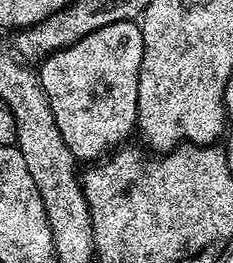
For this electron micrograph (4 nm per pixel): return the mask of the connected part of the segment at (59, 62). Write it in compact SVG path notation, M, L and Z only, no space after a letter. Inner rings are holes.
M120 20L119 22L111 22L111 26L103 26L99 30L95 30L91 34L87 34L83 38L79 38L79 42L75 42L66 48L60 48L58 52L53 52L46 56L39 64L39 75L41 85L49 99L51 106L51 114L55 114L55 126L59 126L59 134L63 134L63 142L67 142L67 150L71 150L71 154L78 162L97 162L102 158L108 157L114 150L122 147L126 143L125 140L129 135L134 135L137 128L137 103L139 102L139 70L143 62L143 34L141 33L140 23L132 20Z

